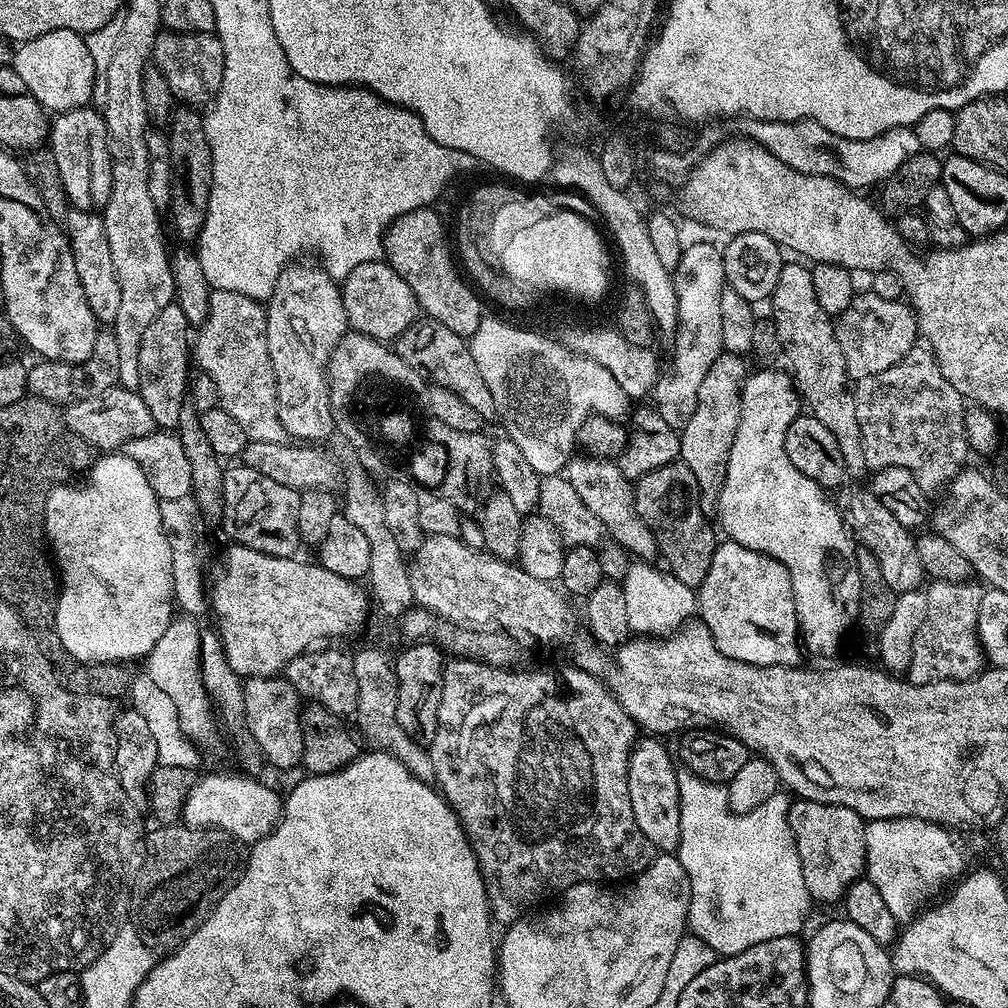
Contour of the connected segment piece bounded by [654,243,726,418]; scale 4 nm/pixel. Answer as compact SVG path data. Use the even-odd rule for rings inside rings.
M689 243L674 271L674 283L678 298L678 331L674 336L676 357L672 360L672 373L661 375L654 389L655 407L667 418L675 418L679 414L680 396L696 397L702 378L706 378L706 370L710 370L720 353L725 351L720 303L726 281L721 249L712 244Z

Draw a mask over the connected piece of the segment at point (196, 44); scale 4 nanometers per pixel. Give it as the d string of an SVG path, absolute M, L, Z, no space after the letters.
M161 31L152 47L152 60L160 67L168 88L188 106L215 101L224 77L224 51L219 36L210 32Z

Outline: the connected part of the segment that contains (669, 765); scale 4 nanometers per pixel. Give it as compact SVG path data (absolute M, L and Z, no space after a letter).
M655 735L639 737L633 745L630 762L627 766L627 790L634 818L642 834L646 835L653 849L670 854L679 849L681 840L681 810L677 778L679 773L667 748Z

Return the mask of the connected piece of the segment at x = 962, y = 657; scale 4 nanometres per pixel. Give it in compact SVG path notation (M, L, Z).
M968 578L955 580L954 582L932 580L927 585L928 609L926 610L926 622L922 626L922 630L918 630L918 634L914 638L912 650L913 653L920 654L920 651L928 652L932 648L932 656L934 659L948 660L948 664L952 668L958 667L959 664L968 664L968 670L966 670L967 675L978 676L986 664L983 646L979 640L978 628L978 612L985 589L976 584L971 584L972 582Z

